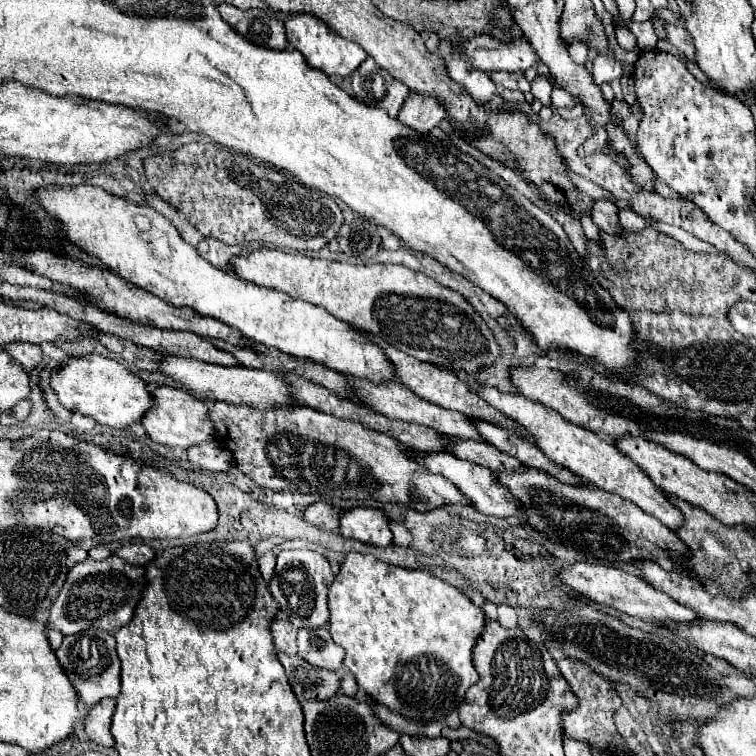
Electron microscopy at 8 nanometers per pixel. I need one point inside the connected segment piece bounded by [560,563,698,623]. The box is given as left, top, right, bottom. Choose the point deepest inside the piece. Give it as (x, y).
(604, 585)

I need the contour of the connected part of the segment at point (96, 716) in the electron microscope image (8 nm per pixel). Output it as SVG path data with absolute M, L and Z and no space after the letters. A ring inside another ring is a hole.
M102 699L86 715L86 727L84 727L86 735L102 747L114 747L114 737L110 733L114 709L116 709L114 699Z

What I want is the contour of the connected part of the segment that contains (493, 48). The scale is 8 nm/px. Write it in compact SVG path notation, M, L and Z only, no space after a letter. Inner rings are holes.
M476 35L474 39L460 43L460 47L480 71L526 71L538 61L526 39L500 43L490 35Z

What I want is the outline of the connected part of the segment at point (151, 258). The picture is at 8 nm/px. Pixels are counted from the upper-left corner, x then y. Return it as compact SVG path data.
M92 185L48 187L40 189L36 197L72 243L94 255L110 271L138 283L138 287L146 287L146 291L160 299L210 315L242 331L242 335L256 343L320 363L336 373L368 379L372 383L396 379L394 365L386 353L370 341L366 331L332 317L322 307L292 299L282 291L258 287L210 265L178 235L168 219L158 215L158 211L138 207Z

